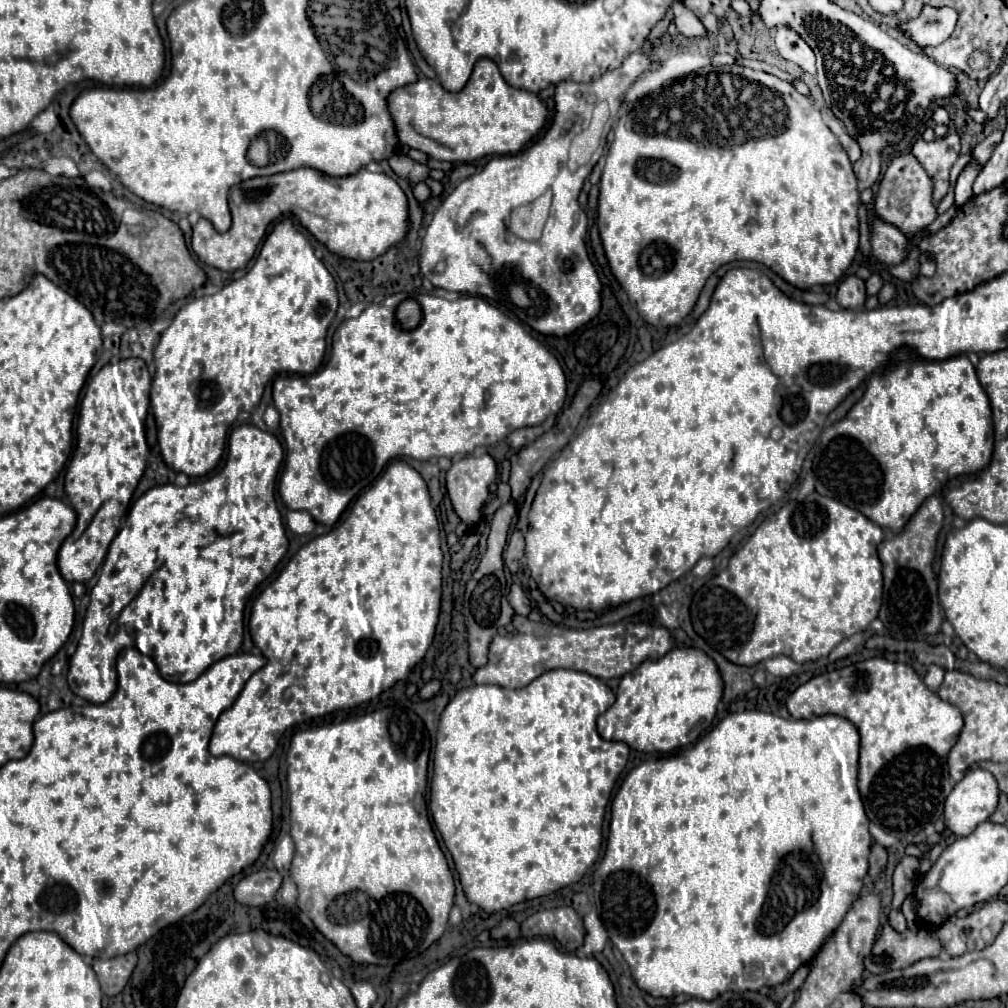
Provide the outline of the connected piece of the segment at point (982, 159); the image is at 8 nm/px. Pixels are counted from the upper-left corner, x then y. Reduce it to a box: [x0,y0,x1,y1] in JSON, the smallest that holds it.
[973,129,1003,163]

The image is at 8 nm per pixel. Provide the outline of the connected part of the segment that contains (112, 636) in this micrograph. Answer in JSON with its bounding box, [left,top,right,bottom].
[67,425,287,703]

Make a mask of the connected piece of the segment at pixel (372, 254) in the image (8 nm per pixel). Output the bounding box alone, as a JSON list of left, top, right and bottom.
[191,167,409,271]

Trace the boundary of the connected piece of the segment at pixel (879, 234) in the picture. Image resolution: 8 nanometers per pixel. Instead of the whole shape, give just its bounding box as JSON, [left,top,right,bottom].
[871,213,907,265]

